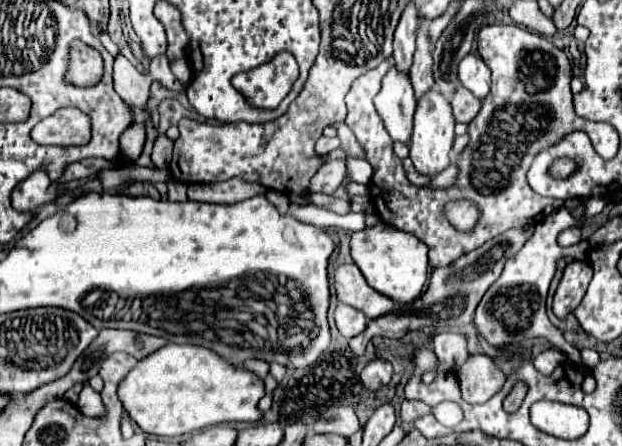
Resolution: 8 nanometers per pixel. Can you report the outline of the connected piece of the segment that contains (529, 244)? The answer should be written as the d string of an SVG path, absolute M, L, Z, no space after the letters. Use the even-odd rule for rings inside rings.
M566 207L562 209L556 209L550 217L546 217L546 221L540 221L536 225L536 231L534 235L524 243L524 247L506 261L504 265L504 271L502 275L490 285L490 289L484 293L482 301L478 303L476 311L474 311L474 319L472 323L476 325L476 333L486 339L490 345L498 347L498 349L506 349L508 345L514 345L514 343L522 343L526 339L532 339L532 337L548 337L550 343L560 349L568 356L568 361L573 365L581 367L585 373L585 379L582 383L582 389L586 393L591 393L596 387L596 381L590 373L590 369L582 364L580 351L570 345L562 333L548 321L546 317L546 295L548 295L548 287L550 287L550 281L556 273L556 263L558 259L566 257L566 255L572 255L574 259L586 259L588 255L588 243L586 241L580 241L578 245L572 245L572 247L560 247L556 243L556 237L560 231L572 227L572 225L582 225L580 219L572 217L570 211Z

